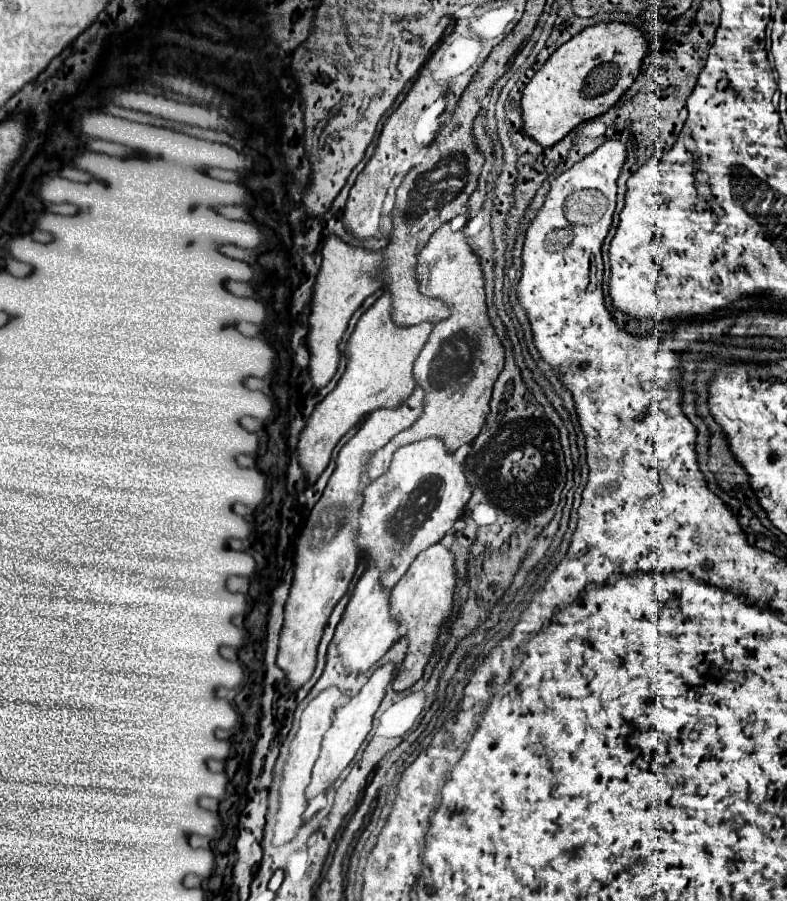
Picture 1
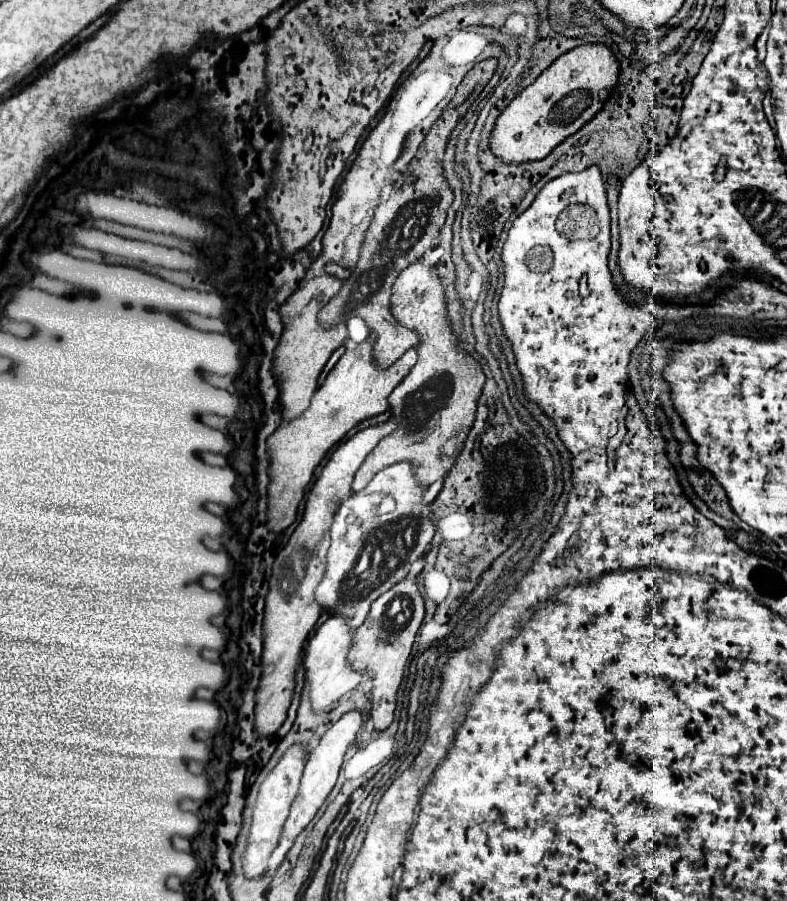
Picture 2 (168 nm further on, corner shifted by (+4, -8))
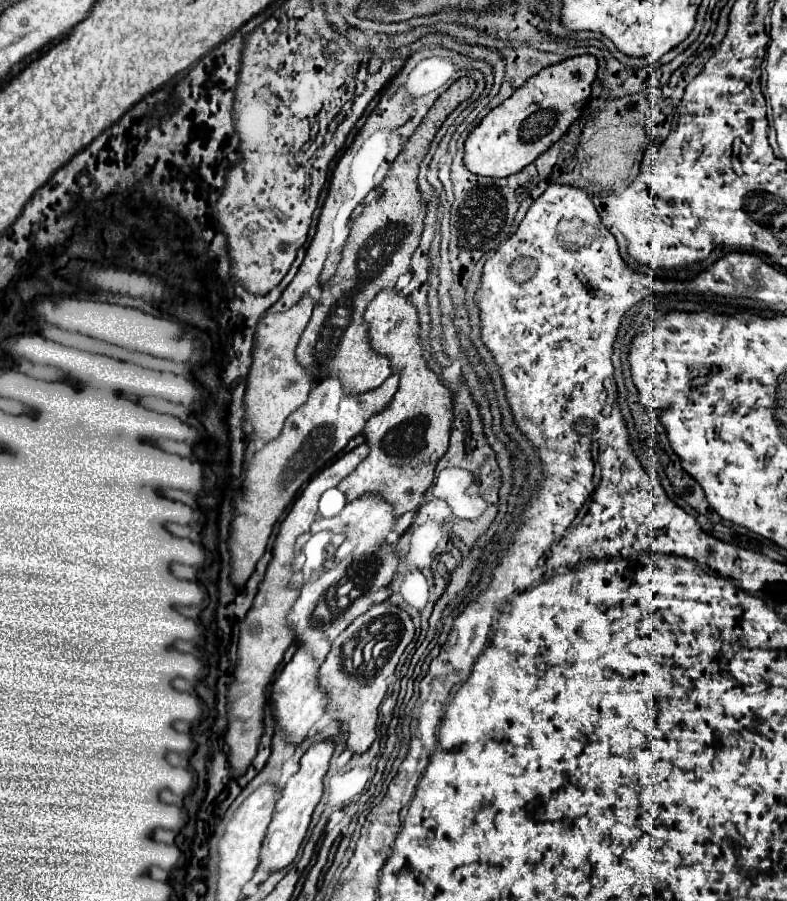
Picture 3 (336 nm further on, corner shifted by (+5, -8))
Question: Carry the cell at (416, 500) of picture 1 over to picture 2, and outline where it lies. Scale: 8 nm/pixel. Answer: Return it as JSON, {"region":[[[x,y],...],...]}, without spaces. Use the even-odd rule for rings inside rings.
{"region":[[[402,461],[402,463],[394,463],[386,469],[382,469],[370,483],[368,487],[364,487],[362,491],[354,493],[350,499],[346,499],[340,507],[340,511],[334,517],[334,525],[330,529],[330,549],[328,549],[328,565],[326,565],[326,575],[322,579],[322,583],[316,589],[316,601],[320,601],[320,605],[324,609],[330,609],[332,613],[346,613],[346,619],[350,621],[350,625],[360,627],[364,623],[364,619],[370,613],[370,605],[382,595],[386,593],[390,587],[394,587],[398,581],[402,581],[408,571],[412,561],[422,555],[426,551],[426,547],[430,545],[434,533],[436,533],[436,525],[432,521],[434,515],[434,505],[432,503],[424,503],[424,493],[426,487],[420,485],[414,465]],[[368,543],[374,543],[374,555],[370,559],[370,567],[364,573],[356,573],[356,563],[364,551],[364,547]]]}

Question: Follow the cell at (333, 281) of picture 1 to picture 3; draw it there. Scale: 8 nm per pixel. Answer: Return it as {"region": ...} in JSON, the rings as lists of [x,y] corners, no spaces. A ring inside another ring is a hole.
{"region":[[[305,295],[293,309],[287,309],[285,313],[265,315],[257,323],[253,353],[251,353],[251,367],[247,373],[247,389],[245,389],[245,423],[251,425],[253,437],[261,443],[273,441],[281,429],[283,421],[307,401],[307,393],[311,389],[311,377],[297,365],[295,359],[295,347],[297,341],[305,329],[305,325],[311,319],[313,299]]]}

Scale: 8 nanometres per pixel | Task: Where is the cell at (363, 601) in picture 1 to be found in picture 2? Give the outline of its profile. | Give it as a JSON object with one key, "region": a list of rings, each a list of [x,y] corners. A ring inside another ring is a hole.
{"region":[[[334,615],[318,627],[316,635],[310,639],[308,647],[304,649],[306,689],[310,689],[312,709],[320,711],[320,709],[332,707],[340,697],[344,697],[346,693],[356,689],[358,683],[366,677],[366,673],[354,669],[354,665],[348,659],[354,635],[356,635],[356,629],[350,627],[342,615]]]}

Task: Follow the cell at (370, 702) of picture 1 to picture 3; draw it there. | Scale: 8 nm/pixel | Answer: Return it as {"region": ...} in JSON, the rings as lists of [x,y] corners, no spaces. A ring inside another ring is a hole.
{"region":[[[321,741],[321,743],[311,745],[309,751],[301,757],[299,771],[293,777],[289,777],[289,781],[281,789],[281,797],[275,803],[273,819],[269,823],[269,829],[267,829],[267,835],[263,839],[261,853],[259,853],[259,867],[265,869],[267,873],[281,871],[283,867],[293,863],[293,859],[301,847],[301,841],[307,835],[307,829],[311,823],[311,813],[323,795],[323,777],[327,773],[331,755],[333,755],[333,741]]]}

